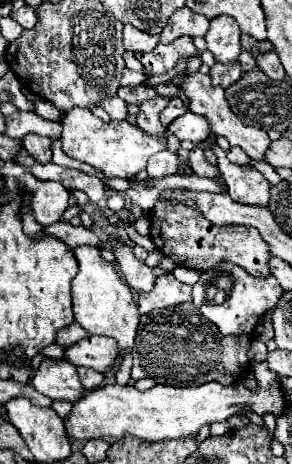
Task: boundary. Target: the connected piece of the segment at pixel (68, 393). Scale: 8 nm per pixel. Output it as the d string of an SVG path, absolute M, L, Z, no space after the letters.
M44 358L38 372L32 378L32 386L52 398L52 400L66 400L66 402L78 402L86 390L76 374L76 366L68 364L68 360L52 360Z

